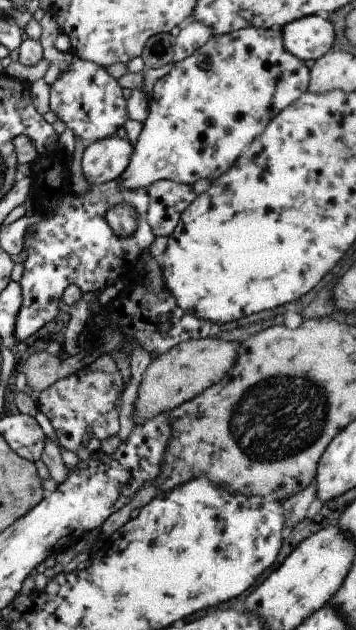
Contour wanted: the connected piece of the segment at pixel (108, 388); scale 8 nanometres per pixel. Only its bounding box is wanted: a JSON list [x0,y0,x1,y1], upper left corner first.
[36,369,125,453]

